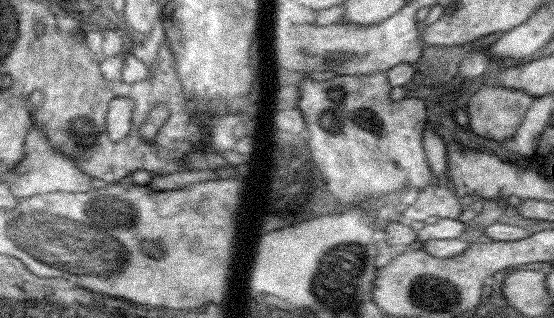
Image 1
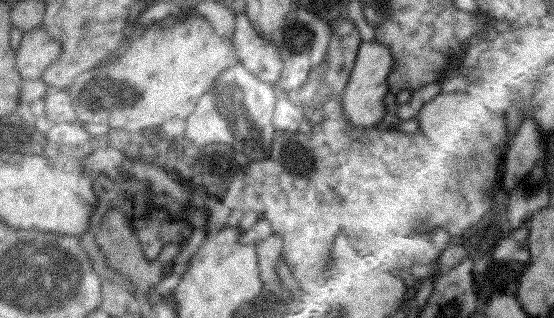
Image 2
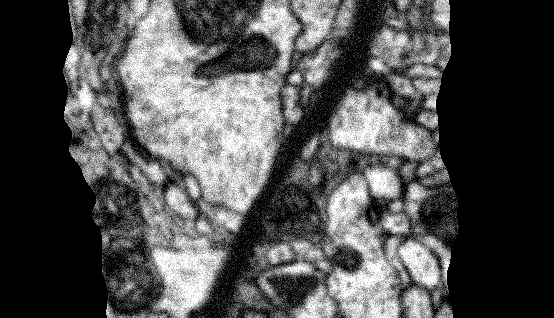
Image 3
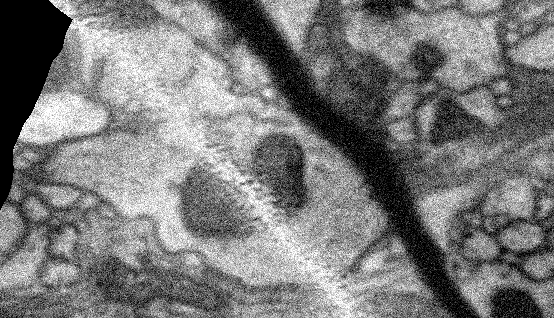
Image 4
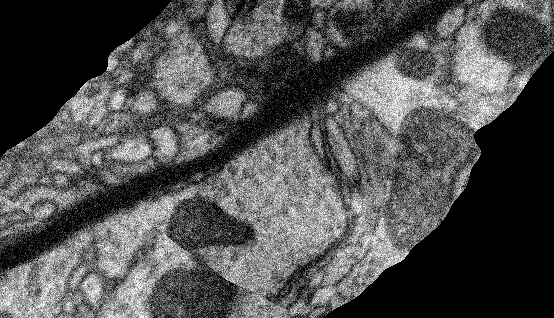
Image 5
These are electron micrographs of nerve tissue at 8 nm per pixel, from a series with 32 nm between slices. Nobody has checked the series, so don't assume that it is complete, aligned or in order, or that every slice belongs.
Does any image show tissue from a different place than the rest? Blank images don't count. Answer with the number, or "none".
2

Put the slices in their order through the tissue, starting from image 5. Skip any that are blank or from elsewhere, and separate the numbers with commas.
5, 3, 4, 1

